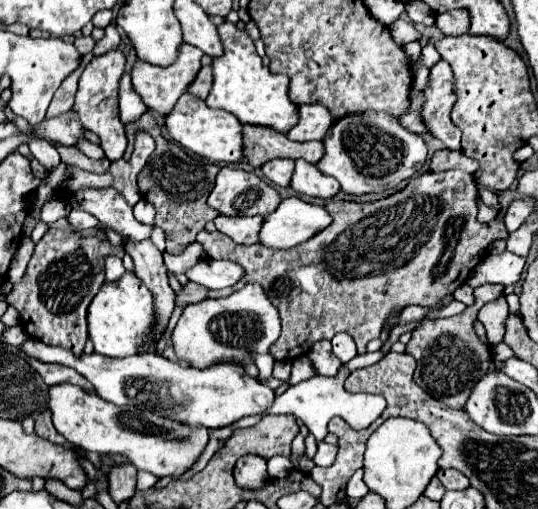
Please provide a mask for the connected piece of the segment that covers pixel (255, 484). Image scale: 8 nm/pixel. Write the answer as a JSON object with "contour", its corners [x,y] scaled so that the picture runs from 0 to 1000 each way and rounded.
{"contour":[[[452,896],[437,916],[437,947],[452,959],[485,959],[496,943],[496,904],[481,896]]]}

